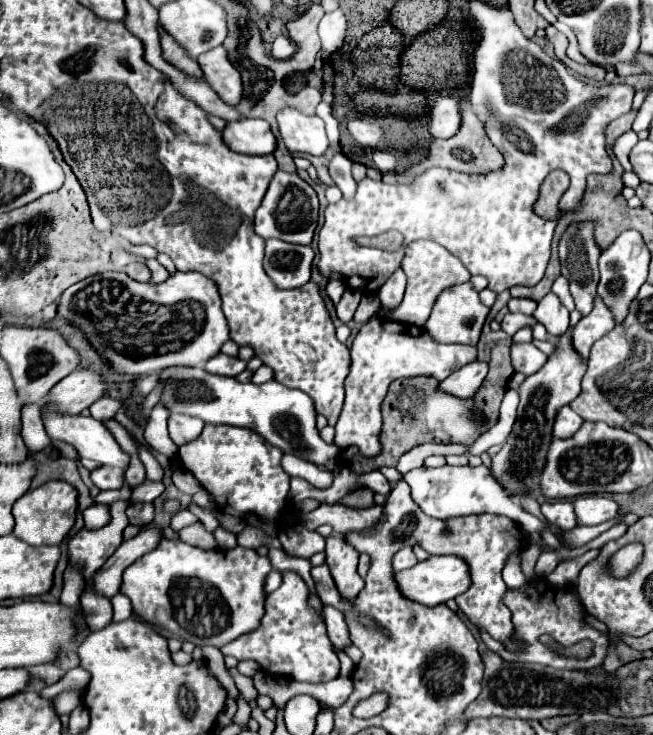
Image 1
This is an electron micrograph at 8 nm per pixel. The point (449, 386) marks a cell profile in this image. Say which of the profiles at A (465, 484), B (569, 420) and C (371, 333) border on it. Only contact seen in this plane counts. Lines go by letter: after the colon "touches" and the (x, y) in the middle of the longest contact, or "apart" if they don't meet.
A: apart
B: apart
C: touches (457, 369)

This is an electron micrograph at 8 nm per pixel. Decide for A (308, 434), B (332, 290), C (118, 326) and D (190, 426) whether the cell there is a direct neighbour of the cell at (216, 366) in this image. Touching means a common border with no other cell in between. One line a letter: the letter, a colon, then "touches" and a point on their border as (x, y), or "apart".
A: touches (218, 374)
B: apart
C: touches (210, 358)
D: apart

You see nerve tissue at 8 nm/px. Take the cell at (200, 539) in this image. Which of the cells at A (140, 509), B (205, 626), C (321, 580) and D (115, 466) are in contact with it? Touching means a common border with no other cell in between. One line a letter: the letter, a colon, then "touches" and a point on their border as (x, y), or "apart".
A: apart
B: touches (196, 546)
C: apart
D: apart

